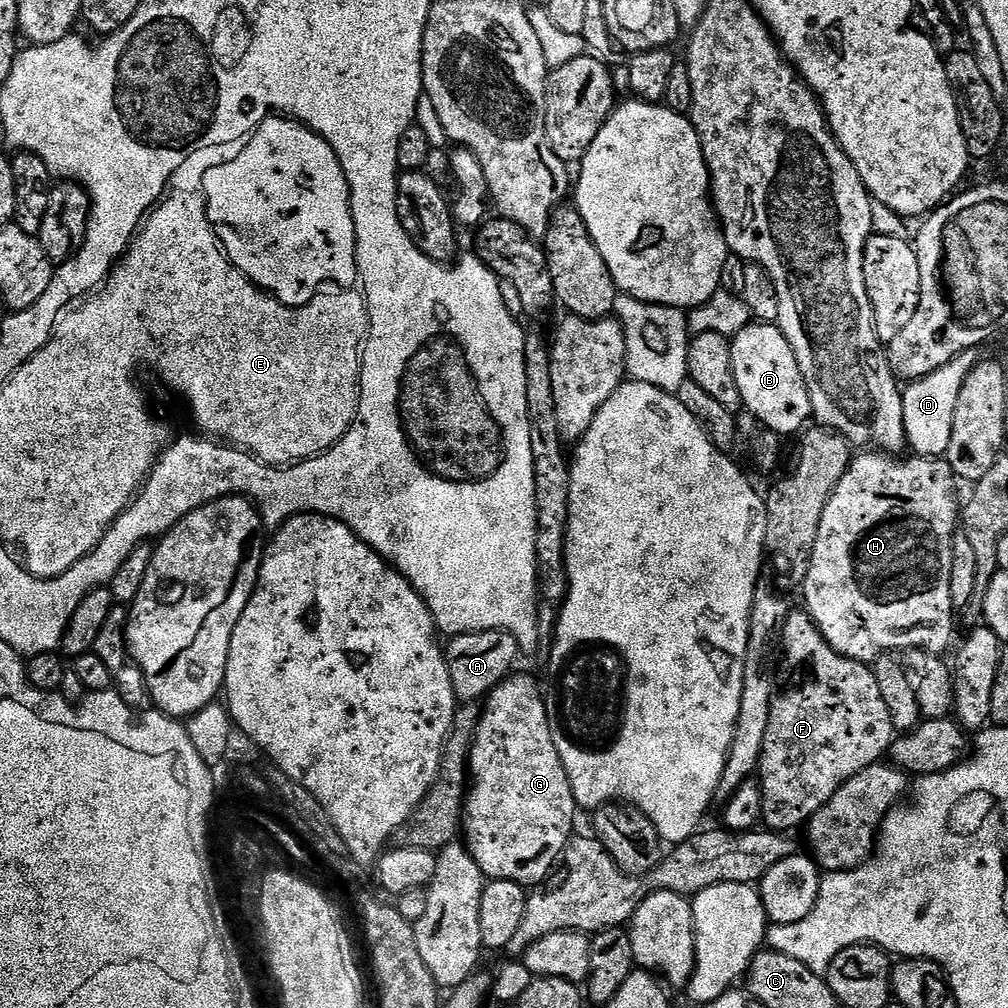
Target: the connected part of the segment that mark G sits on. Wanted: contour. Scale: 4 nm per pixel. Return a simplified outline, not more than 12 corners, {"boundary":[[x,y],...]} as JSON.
{"boundary":[[546,696],[482,704],[462,840],[488,880],[540,886],[578,805]]}

